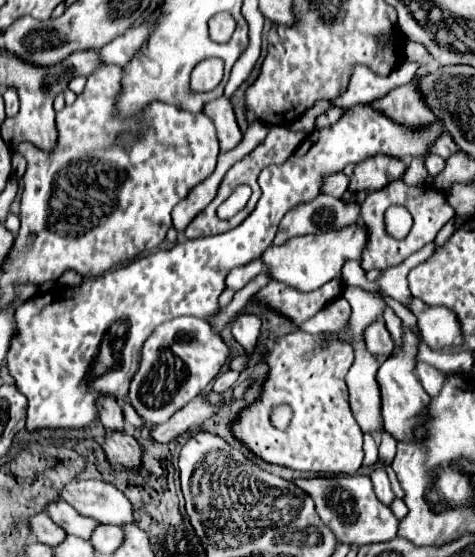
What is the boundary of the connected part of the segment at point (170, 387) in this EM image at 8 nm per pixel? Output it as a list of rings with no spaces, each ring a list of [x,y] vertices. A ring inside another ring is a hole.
[[[193,316],[169,320],[157,326],[143,344],[141,366],[129,388],[129,402],[147,424],[163,424],[199,392],[203,392],[229,358],[231,348],[205,320]]]

